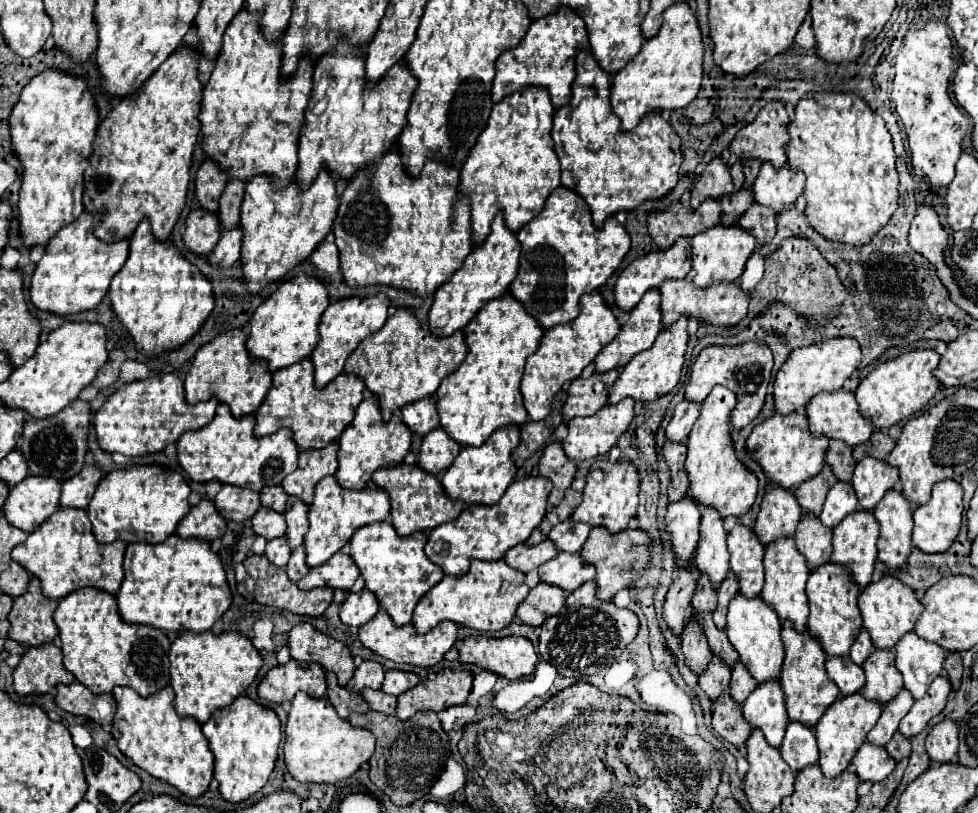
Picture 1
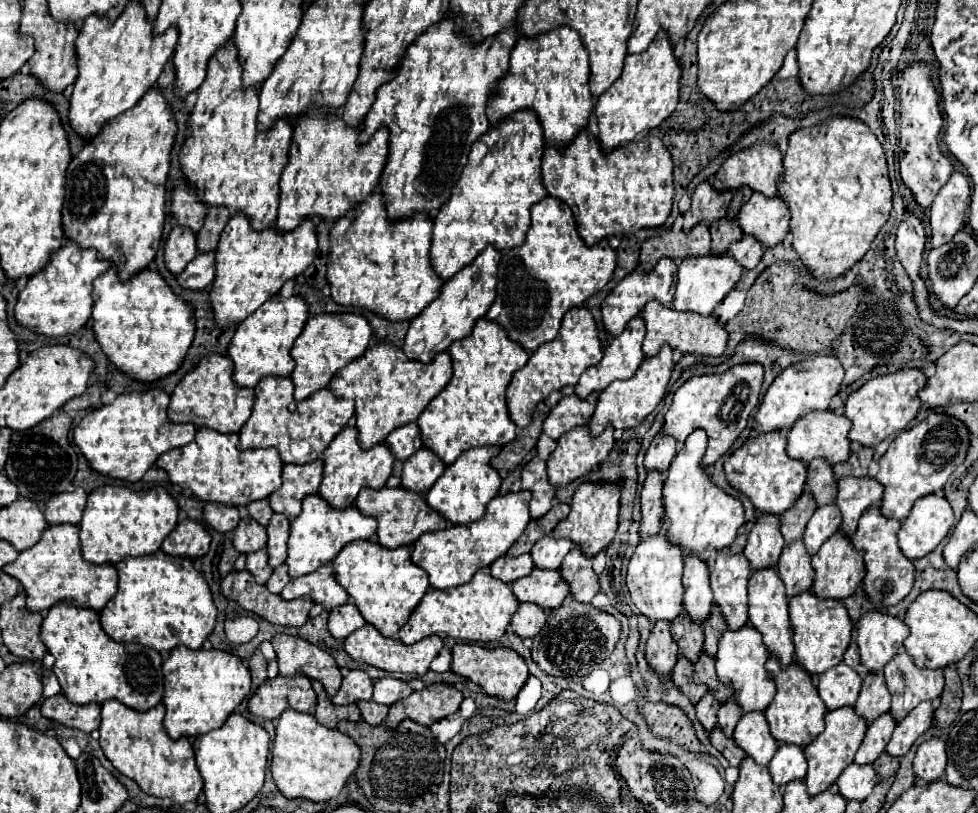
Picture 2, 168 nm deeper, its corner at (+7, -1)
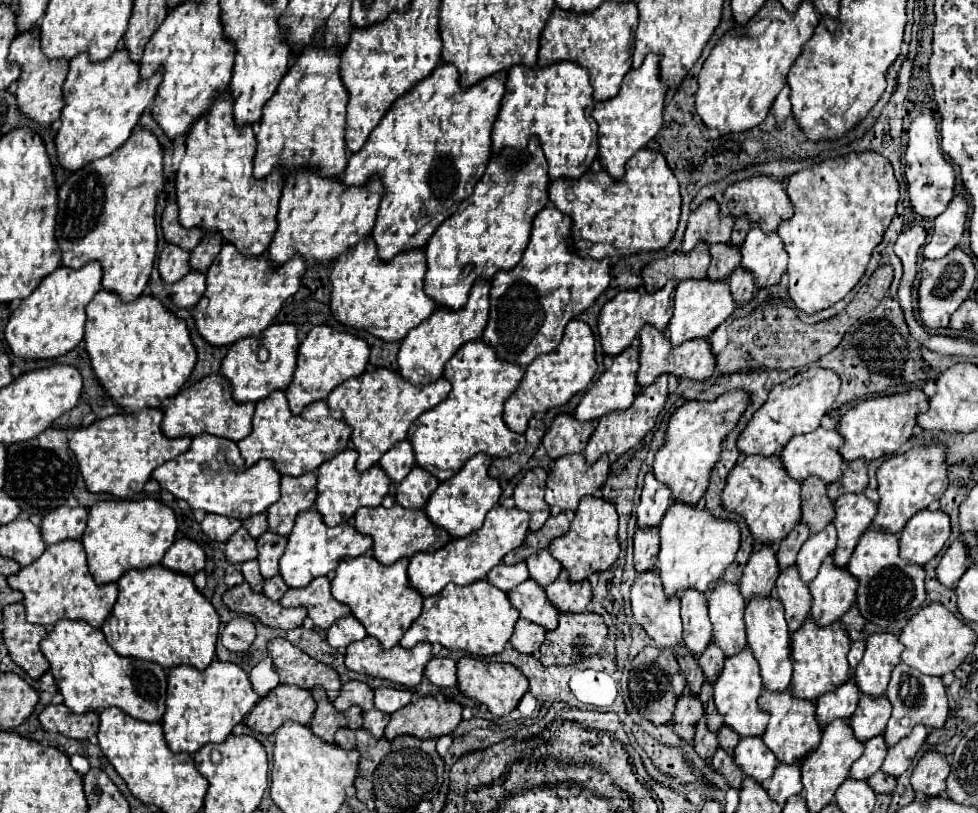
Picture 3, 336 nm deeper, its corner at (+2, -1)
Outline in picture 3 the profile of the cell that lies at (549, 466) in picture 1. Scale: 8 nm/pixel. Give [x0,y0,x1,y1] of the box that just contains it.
[513,469,549,531]

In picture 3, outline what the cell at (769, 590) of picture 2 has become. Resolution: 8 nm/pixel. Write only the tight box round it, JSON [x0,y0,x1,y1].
[745,597,791,691]

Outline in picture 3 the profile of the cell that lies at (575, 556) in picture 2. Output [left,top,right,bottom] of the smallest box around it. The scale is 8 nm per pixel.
[545,571,591,613]

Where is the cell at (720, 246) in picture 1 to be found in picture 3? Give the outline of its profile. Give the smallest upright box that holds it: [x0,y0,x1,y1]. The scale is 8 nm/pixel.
[669,279,735,347]

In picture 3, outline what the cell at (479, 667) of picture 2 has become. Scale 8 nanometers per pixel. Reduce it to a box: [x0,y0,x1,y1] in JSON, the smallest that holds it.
[457,657,529,717]

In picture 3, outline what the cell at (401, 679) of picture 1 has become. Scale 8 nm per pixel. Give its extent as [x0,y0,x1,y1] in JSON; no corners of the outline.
[375,687,411,713]

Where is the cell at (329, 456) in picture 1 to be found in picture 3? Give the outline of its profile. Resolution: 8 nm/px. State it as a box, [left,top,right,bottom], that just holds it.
[267,473,317,537]

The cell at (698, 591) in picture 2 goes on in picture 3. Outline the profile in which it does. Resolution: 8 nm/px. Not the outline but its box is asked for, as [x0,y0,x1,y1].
[681,591,711,659]

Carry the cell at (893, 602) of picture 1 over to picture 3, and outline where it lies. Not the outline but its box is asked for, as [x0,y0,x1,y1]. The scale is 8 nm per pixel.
[855,633,901,697]

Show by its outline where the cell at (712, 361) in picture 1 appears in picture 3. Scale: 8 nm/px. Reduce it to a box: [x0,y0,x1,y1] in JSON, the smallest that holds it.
[653,391,745,505]

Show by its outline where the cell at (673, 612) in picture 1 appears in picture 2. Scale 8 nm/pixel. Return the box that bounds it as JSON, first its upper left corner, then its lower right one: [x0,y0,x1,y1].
[646,621,678,675]

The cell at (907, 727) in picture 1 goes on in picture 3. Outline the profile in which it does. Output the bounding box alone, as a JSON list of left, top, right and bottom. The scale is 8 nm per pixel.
[881,727,927,777]

